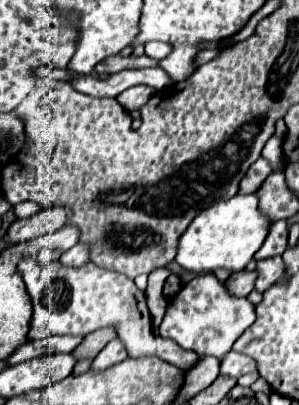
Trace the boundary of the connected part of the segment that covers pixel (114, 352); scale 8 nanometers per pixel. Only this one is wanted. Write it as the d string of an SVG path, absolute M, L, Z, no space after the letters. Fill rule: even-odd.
M113 339L113 341L109 341L109 343L101 349L101 353L93 359L91 369L93 369L93 371L105 371L105 369L109 369L111 365L115 365L115 363L127 359L127 357L129 357L129 355L127 355L125 347L121 345L121 341Z

